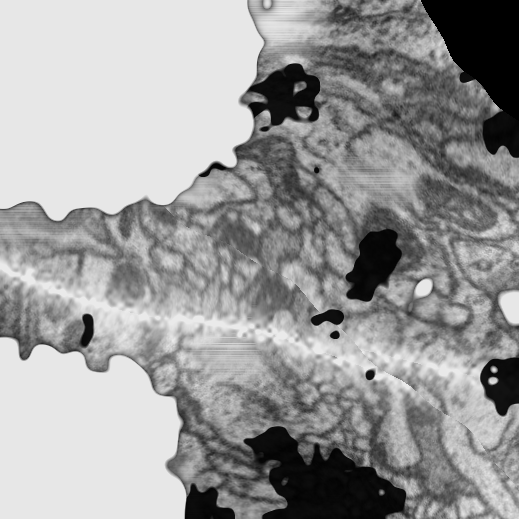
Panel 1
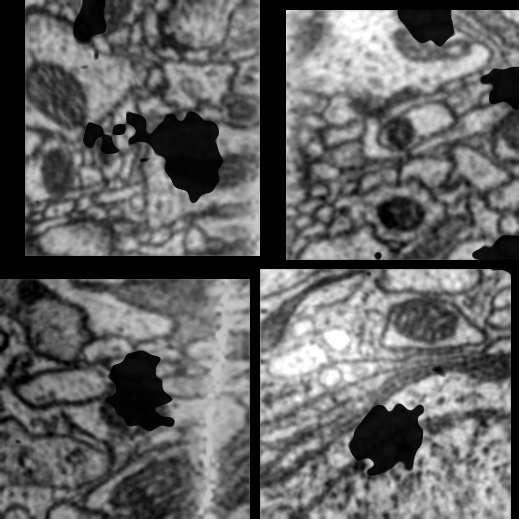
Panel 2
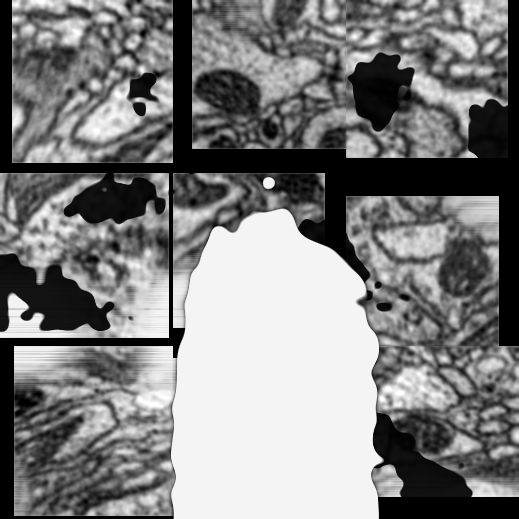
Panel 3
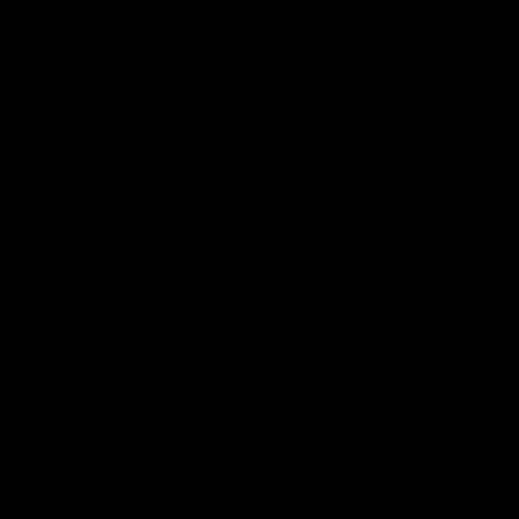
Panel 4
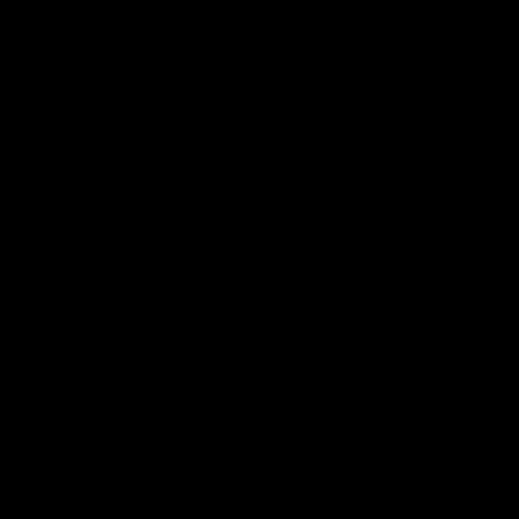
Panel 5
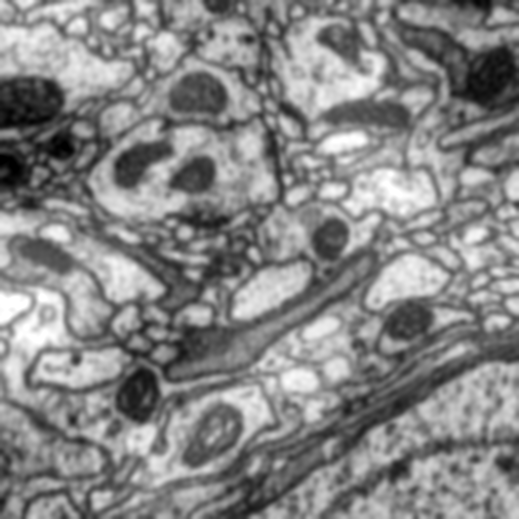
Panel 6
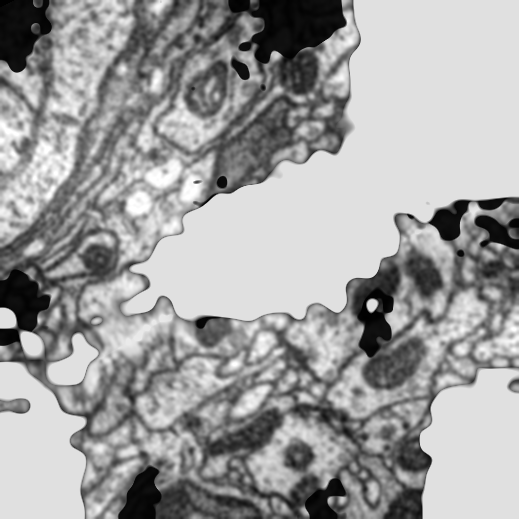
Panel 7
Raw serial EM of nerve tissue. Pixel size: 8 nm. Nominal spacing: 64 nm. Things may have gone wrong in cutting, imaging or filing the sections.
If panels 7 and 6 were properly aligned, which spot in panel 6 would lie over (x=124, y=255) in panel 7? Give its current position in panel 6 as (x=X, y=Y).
(x=376, y=324)

